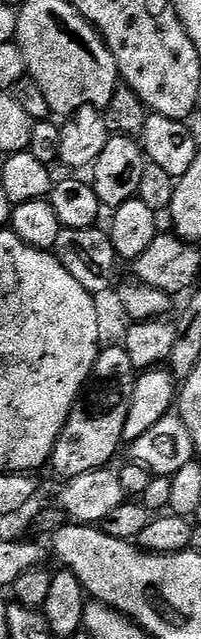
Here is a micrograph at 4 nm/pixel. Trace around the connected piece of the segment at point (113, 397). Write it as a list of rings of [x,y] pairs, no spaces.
[[[122,344],[100,348],[87,384],[79,393],[79,399],[51,452],[49,469],[63,477],[64,482],[77,479],[77,475],[89,475],[89,471],[108,468],[111,460],[118,455],[119,448],[124,448],[125,419],[133,404],[136,376],[137,370],[129,359],[129,351]]]

